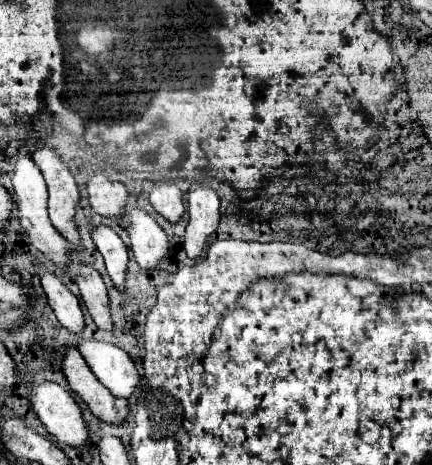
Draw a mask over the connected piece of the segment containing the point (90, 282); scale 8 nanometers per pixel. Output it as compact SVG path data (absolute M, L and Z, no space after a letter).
M81 263L81 269L79 269L79 275L75 277L75 283L81 291L81 299L89 311L89 315L93 317L95 325L101 331L111 331L113 323L109 317L109 297L107 297L105 283L103 283L101 275L97 273L97 269L93 269L87 263Z

